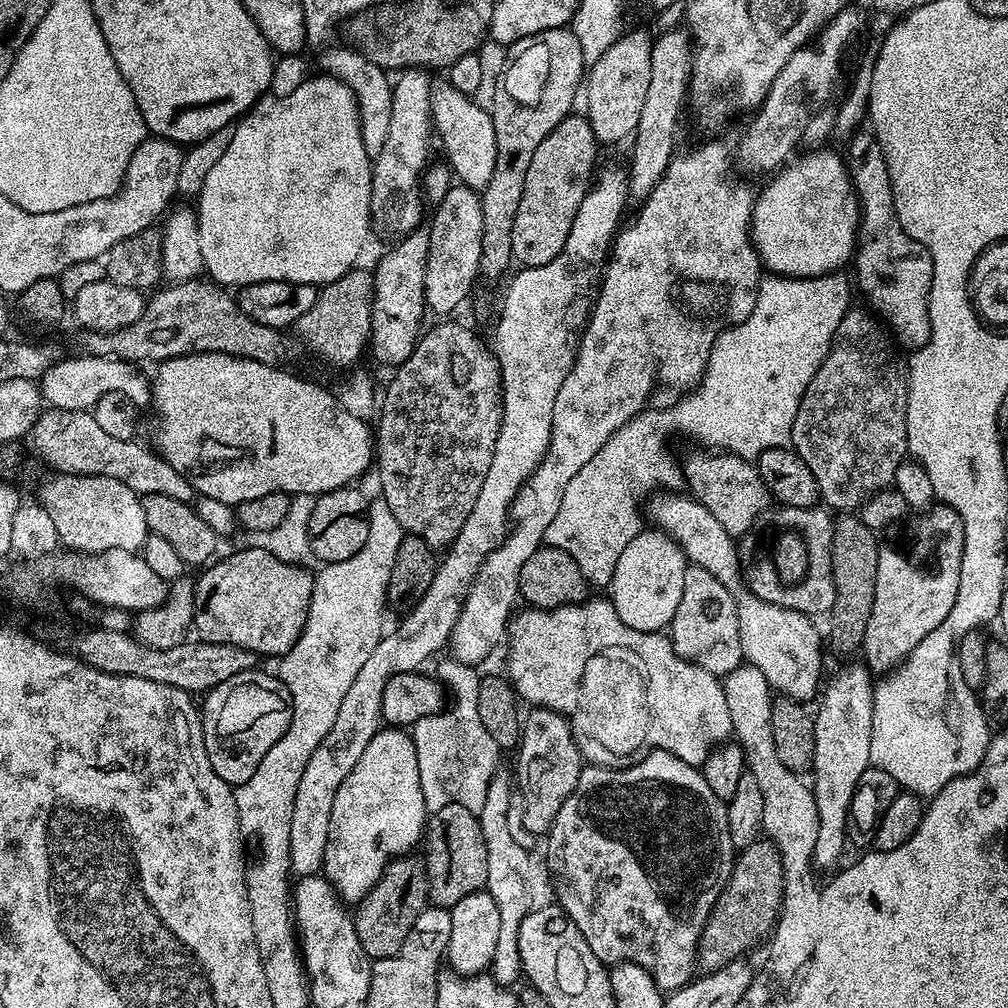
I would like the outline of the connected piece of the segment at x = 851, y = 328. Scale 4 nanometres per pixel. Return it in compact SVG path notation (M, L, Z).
M849 310L842 318L836 335L832 337L832 349L829 350L828 357L824 359L822 366L814 374L810 386L806 386L806 394L798 406L798 414L794 418L794 426L792 427L791 447L802 458L802 462L806 462L806 466L810 466L810 474L814 474L814 478L820 487L820 499L829 509L844 508L840 510L856 510L863 506L866 501L871 500L877 492L891 489L896 471L906 463L906 457L909 455L908 431L906 430L908 369L902 356L900 360L899 354L896 353L897 345L894 343L893 337L886 331L885 325L871 311L868 312Z

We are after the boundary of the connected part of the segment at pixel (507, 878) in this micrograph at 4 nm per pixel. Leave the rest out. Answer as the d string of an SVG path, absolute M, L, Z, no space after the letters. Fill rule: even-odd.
M504 770L497 771L491 780L486 792L486 801L478 813L480 825L483 828L483 837L487 850L487 882L485 889L494 898L501 915L501 931L498 934L497 949L490 975L501 986L512 986L516 979L521 979L523 968L521 966L521 952L518 946L518 930L521 924L534 909L544 908L553 903L555 889L552 887L551 873L545 863L534 862L529 849L517 844L510 831L510 822L507 815L510 802L514 795L514 784Z

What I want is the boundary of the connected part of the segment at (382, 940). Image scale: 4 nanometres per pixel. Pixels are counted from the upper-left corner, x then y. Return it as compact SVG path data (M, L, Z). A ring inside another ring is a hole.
M400 856L388 865L378 883L359 901L357 908L360 909L354 912L358 940L362 950L373 961L390 958L402 950L414 922L418 922L418 914L429 907L428 882L428 867L420 856Z

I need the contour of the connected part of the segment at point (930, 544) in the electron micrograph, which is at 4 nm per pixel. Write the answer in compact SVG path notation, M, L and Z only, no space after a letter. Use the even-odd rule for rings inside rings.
M932 506L912 517L912 521L909 519L903 525L904 537L897 544L884 544L877 554L873 609L870 611L862 645L863 663L873 674L888 674L899 668L901 662L912 653L914 646L918 646L918 642L922 642L930 630L942 623L942 618L946 618L954 606L954 598L958 598L958 578L964 575L964 527L959 514L947 506Z

